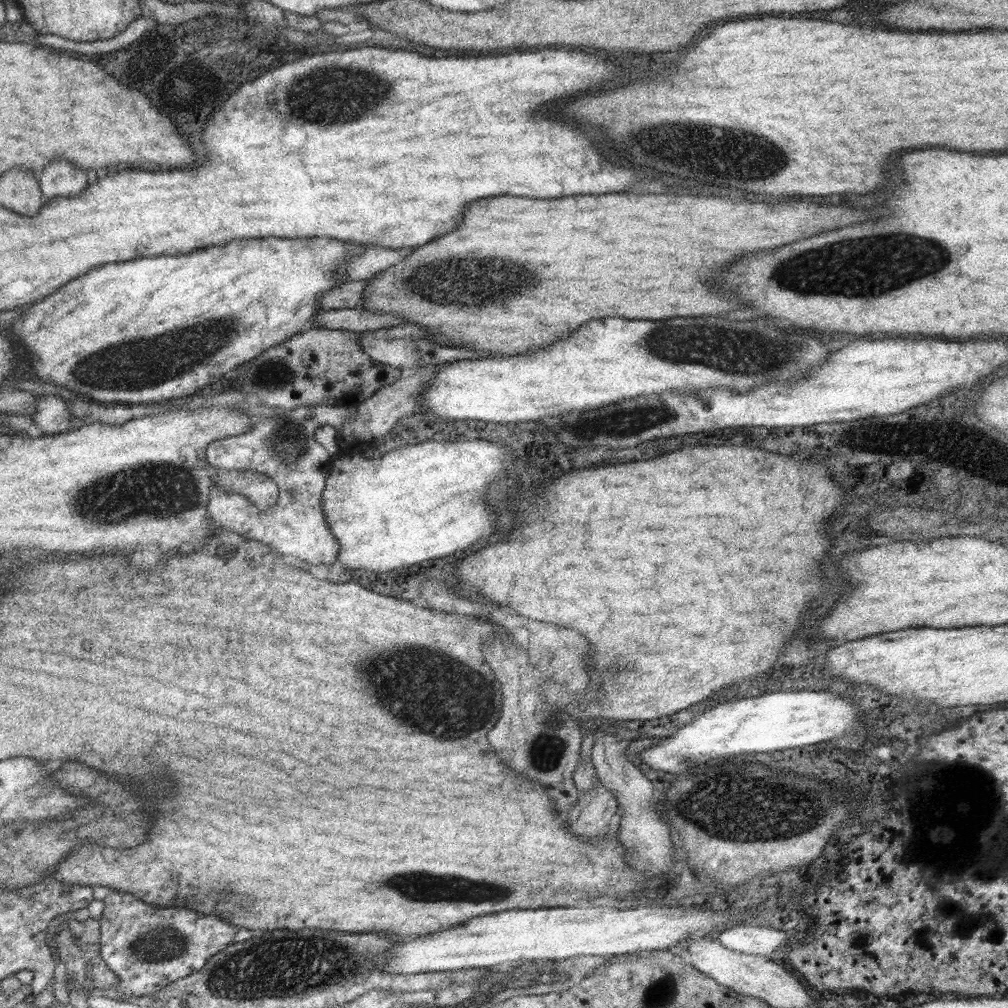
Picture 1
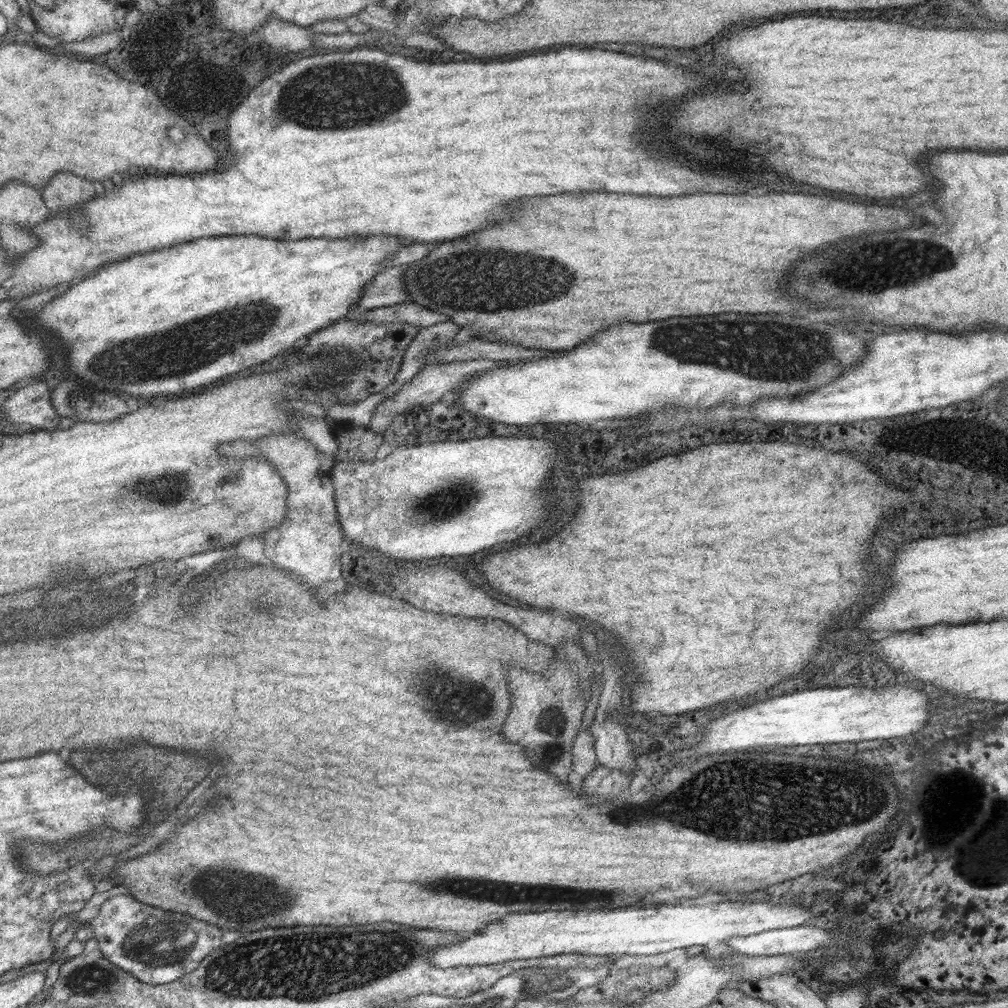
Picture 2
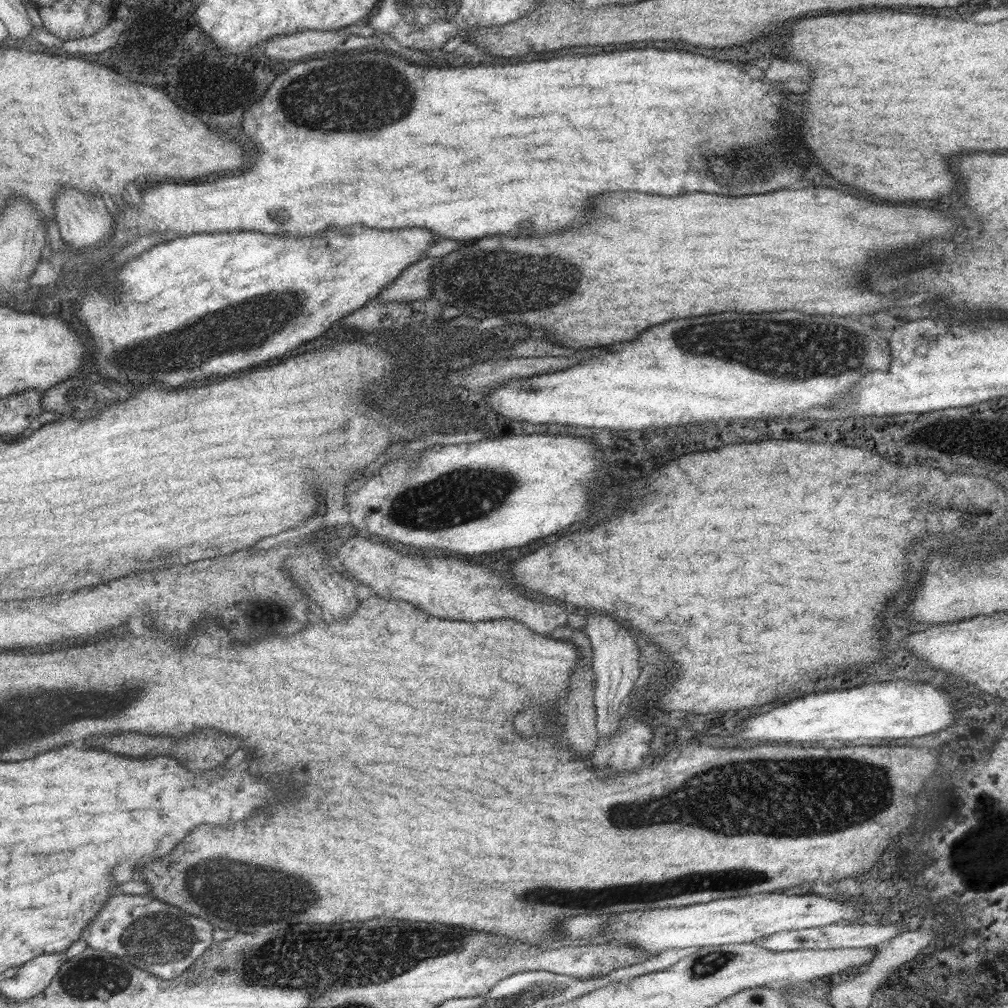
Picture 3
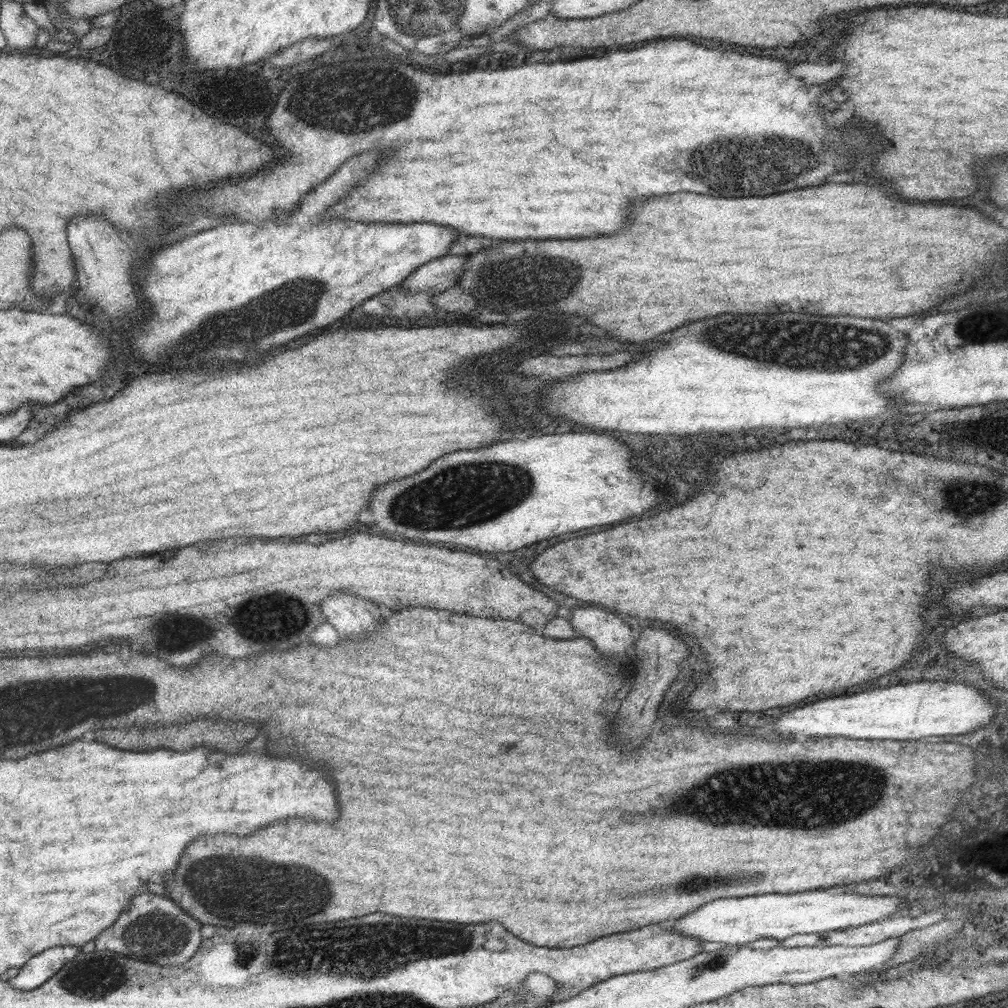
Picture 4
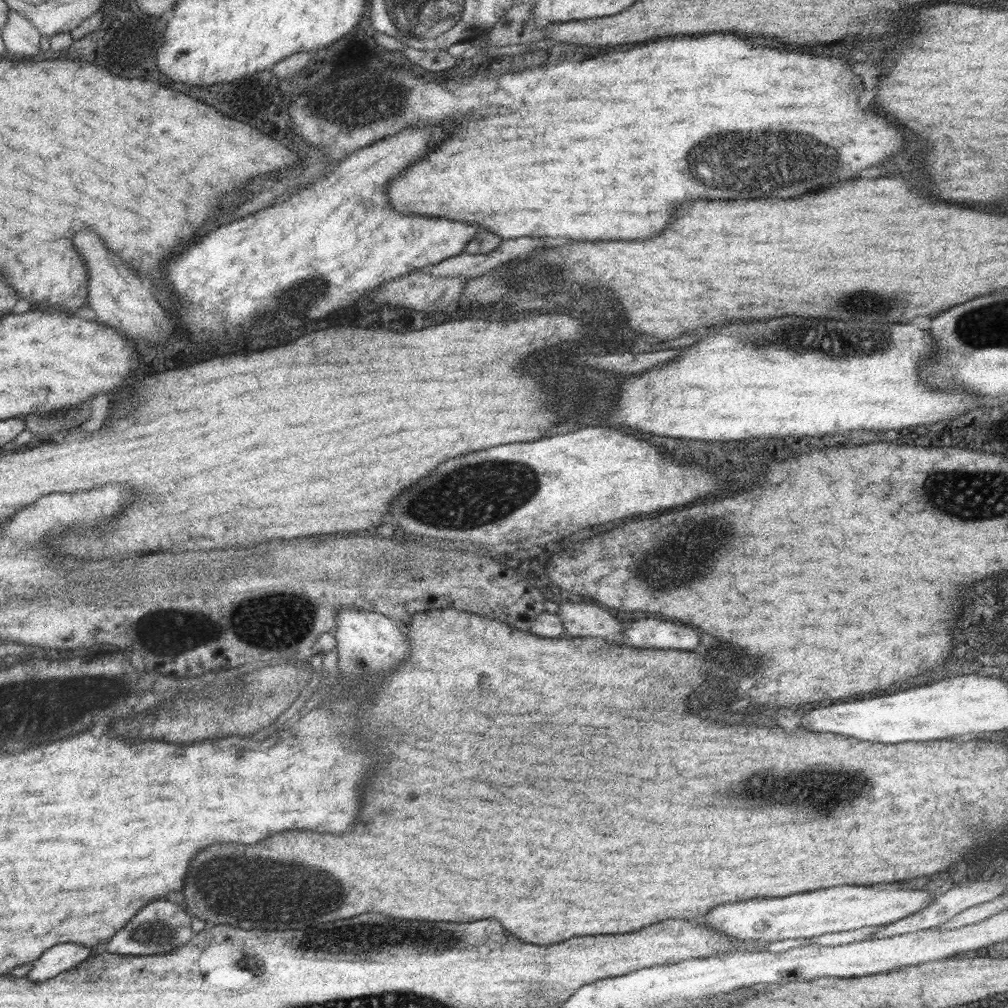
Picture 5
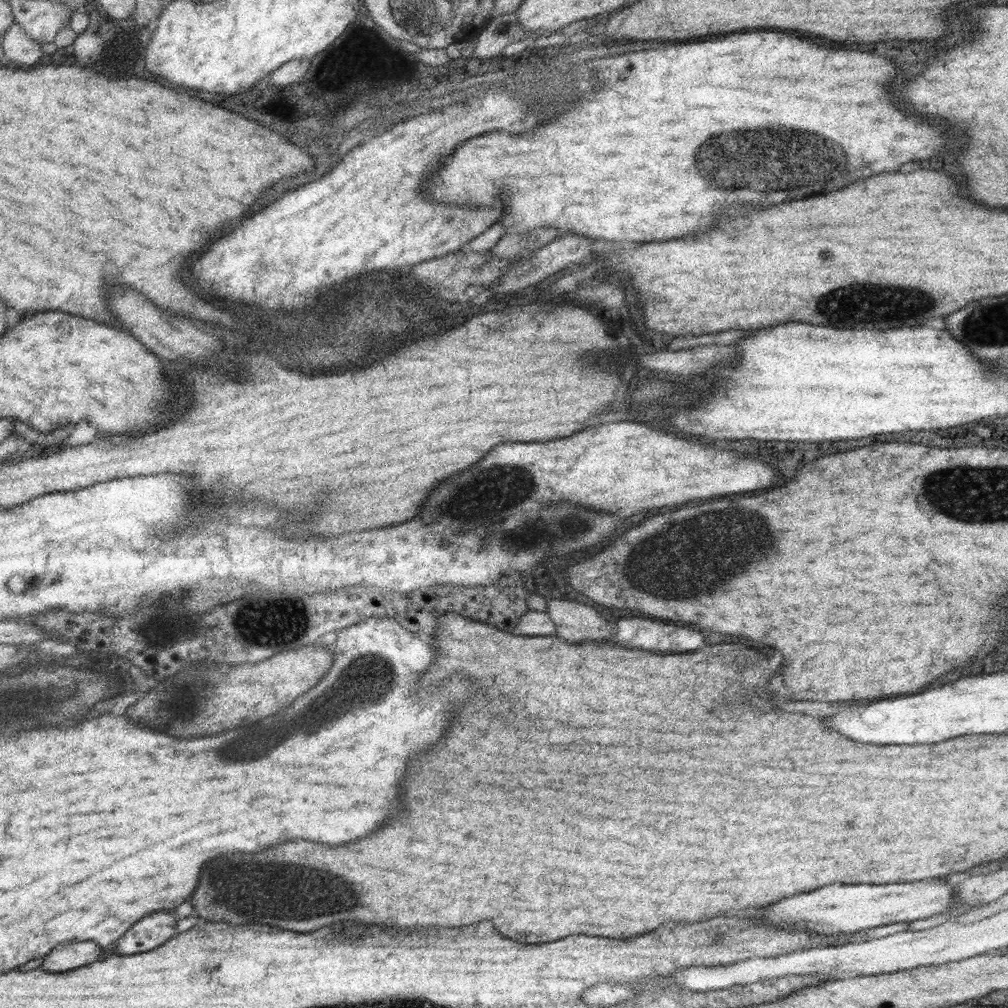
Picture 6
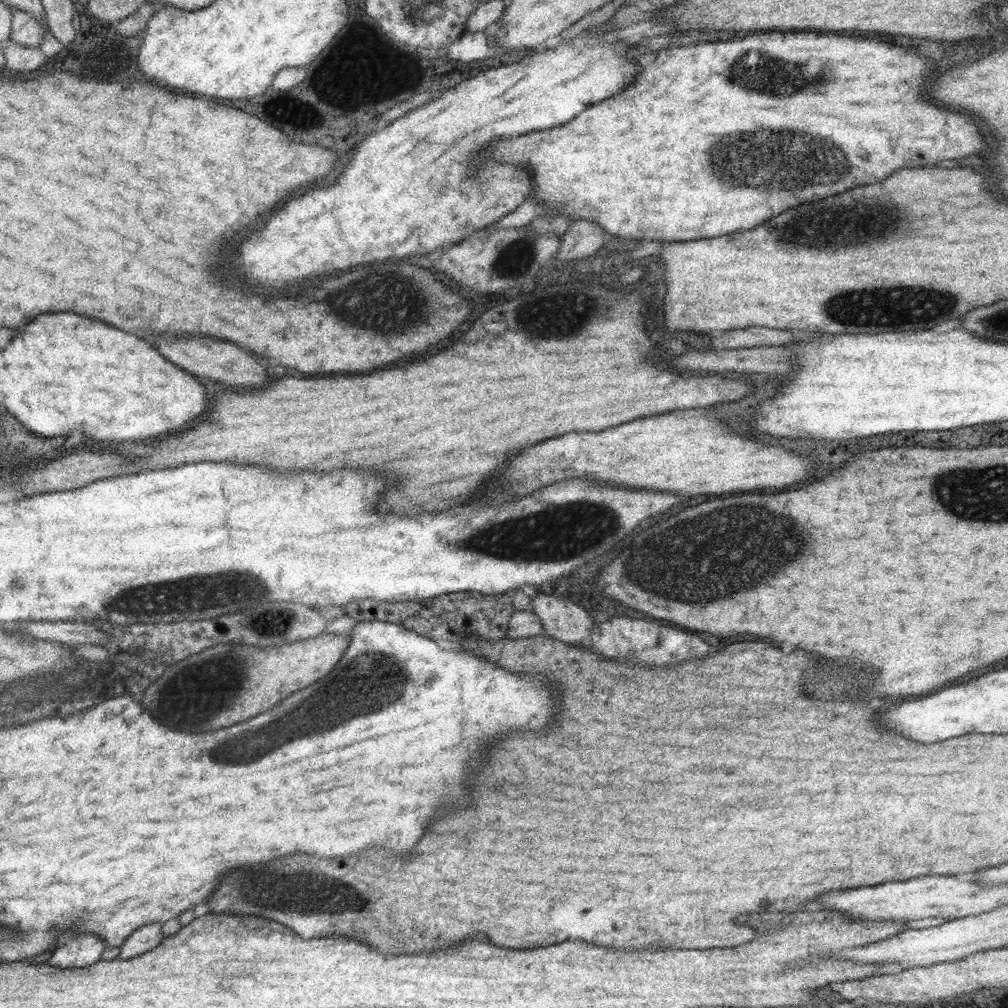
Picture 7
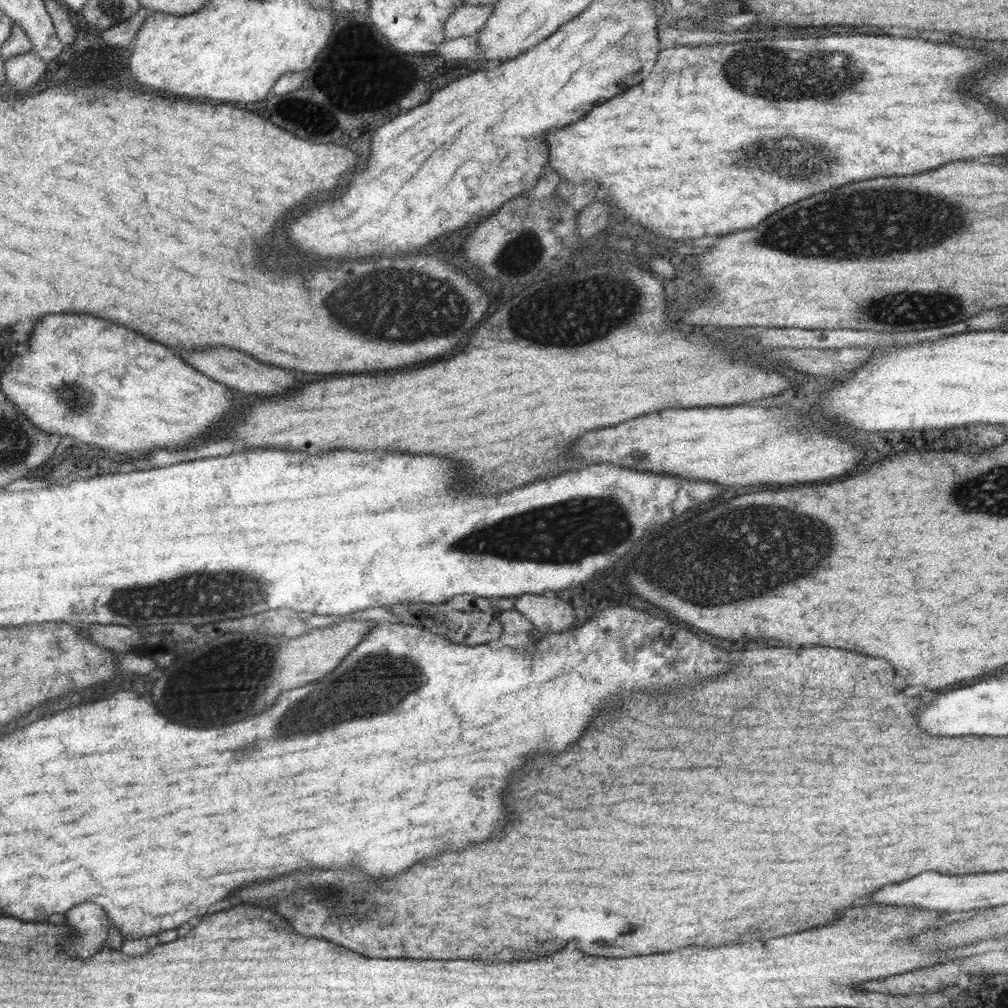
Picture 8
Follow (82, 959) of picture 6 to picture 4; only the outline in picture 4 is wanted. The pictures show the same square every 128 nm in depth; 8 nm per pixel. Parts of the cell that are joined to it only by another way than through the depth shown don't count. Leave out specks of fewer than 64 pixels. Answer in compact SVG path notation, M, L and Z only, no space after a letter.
M53 946L27 960L16 976L7 979L15 990L33 990L51 978L67 961L80 953L79 946Z

